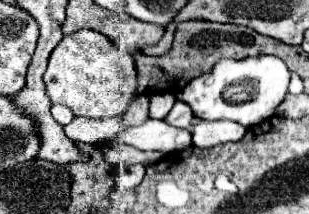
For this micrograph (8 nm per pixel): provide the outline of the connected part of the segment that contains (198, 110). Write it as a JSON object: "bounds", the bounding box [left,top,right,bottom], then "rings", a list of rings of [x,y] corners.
{"bounds":[176,54,290,128],"rings":[[[258,54],[242,60],[224,58],[208,74],[202,74],[186,84],[184,90],[176,94],[178,100],[190,104],[196,118],[202,120],[238,120],[238,124],[250,128],[270,116],[284,102],[290,84],[288,66],[274,54]]]}

